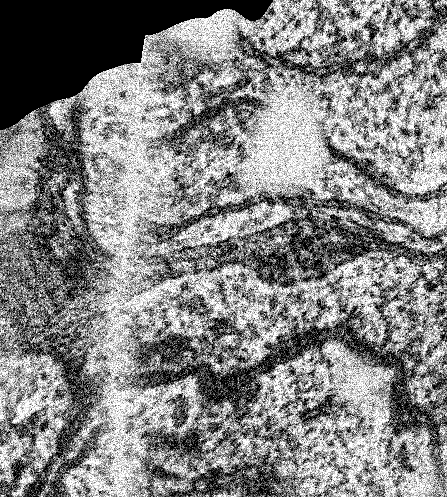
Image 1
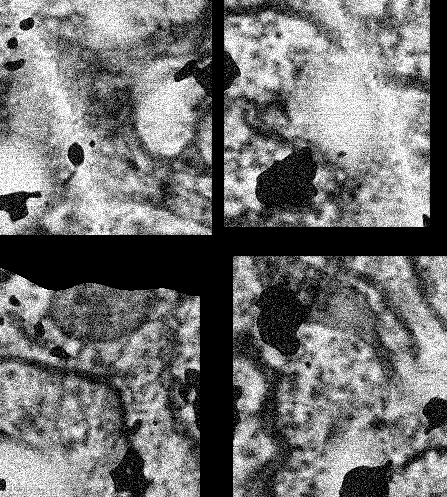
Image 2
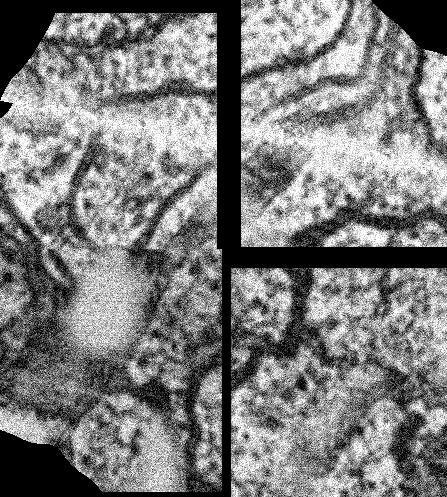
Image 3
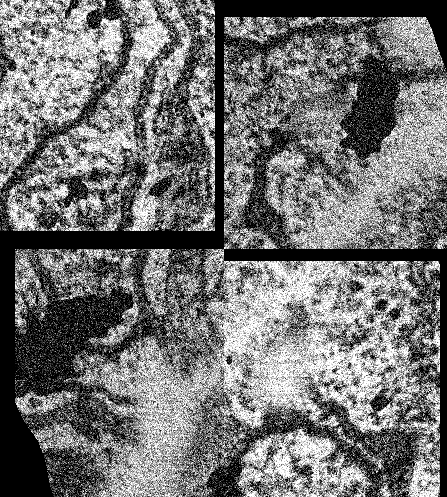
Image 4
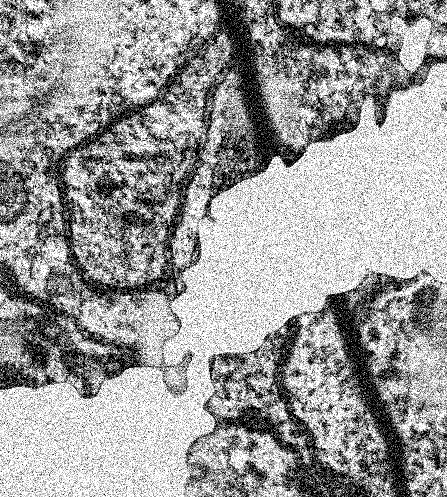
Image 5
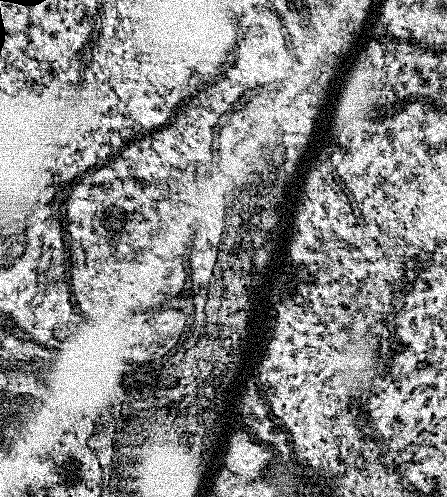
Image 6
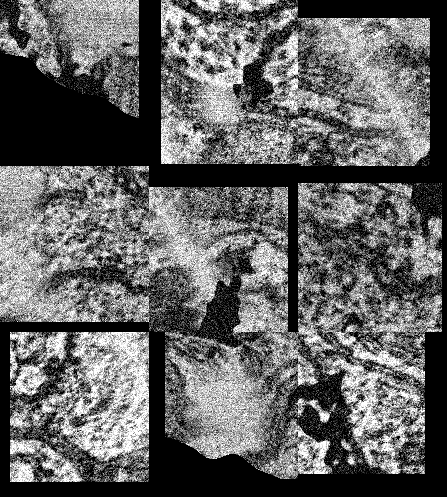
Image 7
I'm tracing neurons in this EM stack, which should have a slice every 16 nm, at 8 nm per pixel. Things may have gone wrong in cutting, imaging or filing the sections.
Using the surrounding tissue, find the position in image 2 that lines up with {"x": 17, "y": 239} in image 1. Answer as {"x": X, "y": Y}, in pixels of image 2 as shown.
{"x": 81, "y": 48}

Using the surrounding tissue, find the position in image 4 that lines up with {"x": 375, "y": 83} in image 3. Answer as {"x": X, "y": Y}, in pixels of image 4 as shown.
{"x": 190, "y": 28}

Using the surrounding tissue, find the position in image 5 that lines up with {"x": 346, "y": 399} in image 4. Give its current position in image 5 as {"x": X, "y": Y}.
{"x": 319, "y": 424}

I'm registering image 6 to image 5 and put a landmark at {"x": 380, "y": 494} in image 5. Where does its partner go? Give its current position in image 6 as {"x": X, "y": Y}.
{"x": 355, "y": 488}

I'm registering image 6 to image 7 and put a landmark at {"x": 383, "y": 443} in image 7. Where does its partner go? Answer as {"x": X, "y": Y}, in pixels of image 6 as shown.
{"x": 123, "y": 183}

